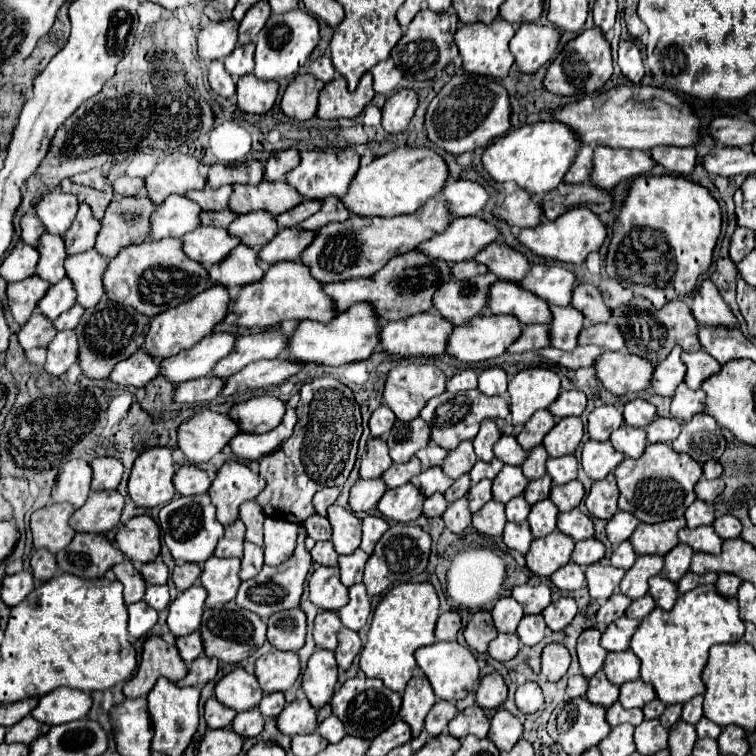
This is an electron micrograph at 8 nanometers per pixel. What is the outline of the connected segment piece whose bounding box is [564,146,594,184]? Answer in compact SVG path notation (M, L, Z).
M584 146L582 150L580 150L580 156L576 158L576 164L572 164L572 168L566 172L566 176L564 176L564 182L568 182L568 184L582 184L582 182L586 182L588 178L590 178L590 174L592 174L592 148L590 146Z

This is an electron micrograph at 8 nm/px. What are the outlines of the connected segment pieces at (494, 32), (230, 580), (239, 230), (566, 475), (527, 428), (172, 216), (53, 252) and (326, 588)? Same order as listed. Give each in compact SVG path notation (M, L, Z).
M496 18L492 24L458 24L458 32L454 36L456 46L462 56L462 68L470 74L484 74L492 78L504 78L514 64L514 56L508 50L508 42L514 36L514 26L508 24L504 18Z
M208 558L202 568L202 586L208 592L206 608L214 608L220 602L230 602L240 586L238 558Z
M248 212L244 216L238 216L236 222L228 226L228 232L234 236L240 236L242 244L248 244L250 248L260 250L264 244L268 244L276 232L280 230L276 218L270 212Z
M560 456L560 458L548 458L546 472L552 478L554 484L564 484L576 478L578 474L578 460L574 456Z
M540 410L536 412L526 424L524 424L524 430L516 436L518 444L524 448L524 450L532 450L534 446L540 446L542 444L542 438L554 428L554 416L548 412L548 410Z
M168 196L152 214L152 238L182 238L200 226L202 208L186 196Z
M46 232L44 236L40 236L38 248L40 248L40 268L36 268L36 274L40 274L40 278L48 280L50 284L60 282L66 276L64 260L68 256L64 248L64 238Z
M318 566L308 582L310 600L320 610L340 610L348 604L348 588L340 582L336 566Z

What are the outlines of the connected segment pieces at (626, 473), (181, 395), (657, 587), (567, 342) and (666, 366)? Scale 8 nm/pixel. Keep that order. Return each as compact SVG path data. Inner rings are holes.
M664 442L648 444L640 458L624 458L614 472L620 488L618 508L634 514L640 522L664 522L684 516L686 508L696 500L694 484L702 478L702 466L690 456L672 452Z
M204 376L200 380L188 380L176 388L174 400L182 404L194 404L194 402L210 402L214 400L224 388L224 380L216 376Z
M652 576L652 580L648 580L650 590L648 594L654 598L656 606L664 608L664 610L672 610L676 598L678 598L678 588L674 582L662 578L662 576Z
M572 306L552 308L552 316L552 324L548 324L552 332L552 346L572 352L578 346L578 336L584 328L584 316Z
M674 346L672 352L656 366L654 378L652 378L652 390L660 396L672 396L680 382L684 382L686 366L682 362L682 348Z

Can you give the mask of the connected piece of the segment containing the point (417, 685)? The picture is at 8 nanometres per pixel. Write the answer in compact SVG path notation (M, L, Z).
M416 670L416 674L410 678L402 694L402 708L400 708L400 718L410 724L412 738L416 738L422 732L424 718L434 704L436 696L432 692L432 686L428 684L428 678L424 676L424 672Z

